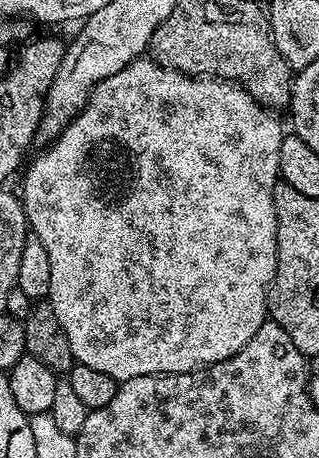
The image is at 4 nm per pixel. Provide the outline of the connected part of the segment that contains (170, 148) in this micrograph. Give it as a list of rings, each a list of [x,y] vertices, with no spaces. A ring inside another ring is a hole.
[[[138,59],[123,71],[115,71],[107,79],[103,79],[94,87],[89,95],[88,103],[81,108],[78,117],[74,117],[64,131],[57,137],[56,141],[48,146],[46,153],[41,153],[33,162],[28,162],[25,173],[25,193],[23,192],[23,204],[25,206],[25,218],[29,220],[29,228],[32,236],[43,243],[43,248],[47,250],[47,255],[51,262],[51,291],[49,292],[47,303],[55,311],[55,316],[59,323],[63,323],[63,331],[67,331],[67,343],[71,343],[71,351],[76,364],[92,367],[95,371],[104,371],[106,375],[111,375],[118,383],[127,379],[135,379],[143,375],[158,376],[163,373],[192,373],[195,369],[204,369],[207,365],[214,365],[247,347],[259,331],[259,327],[267,320],[267,306],[269,303],[269,287],[273,284],[273,276],[277,273],[277,216],[275,215],[275,199],[273,192],[279,180],[279,147],[283,130],[281,121],[276,112],[270,111],[264,105],[260,105],[251,94],[238,85],[235,81],[224,79],[214,79],[212,77],[190,77],[188,73],[180,73],[177,69],[168,69],[152,59]]]

